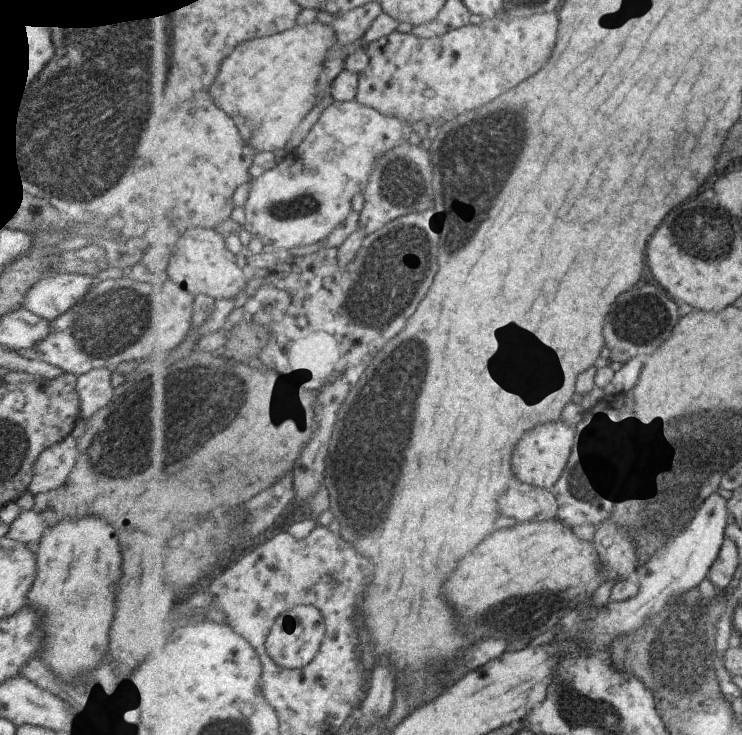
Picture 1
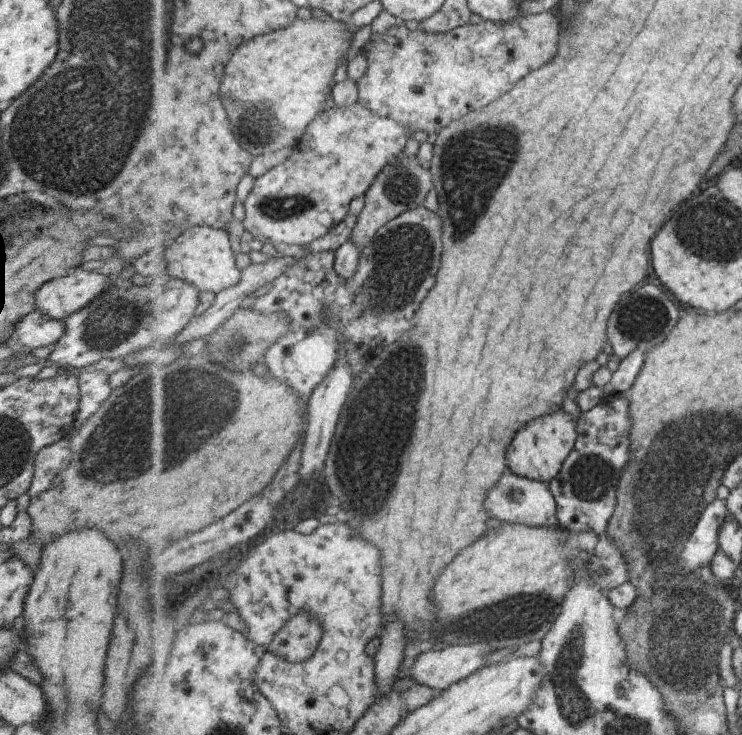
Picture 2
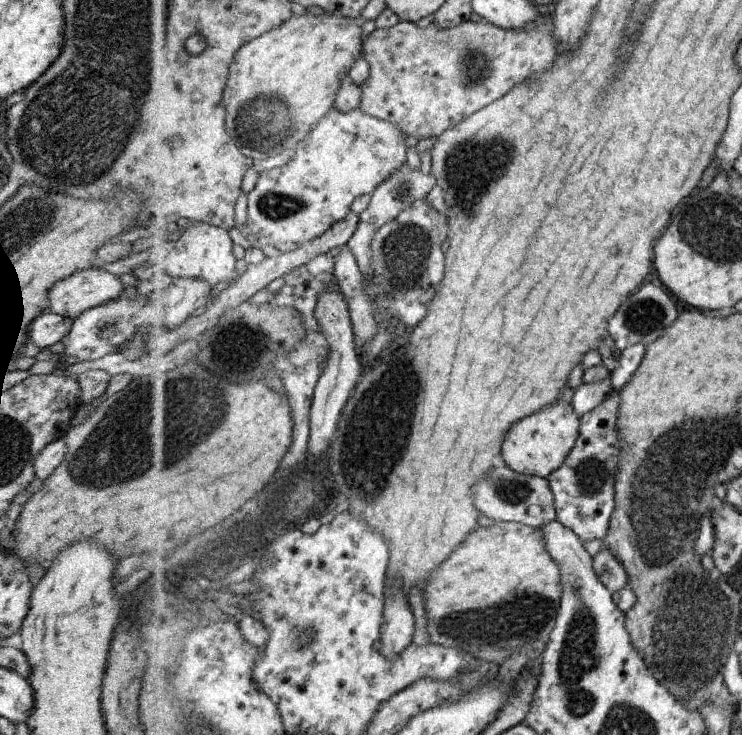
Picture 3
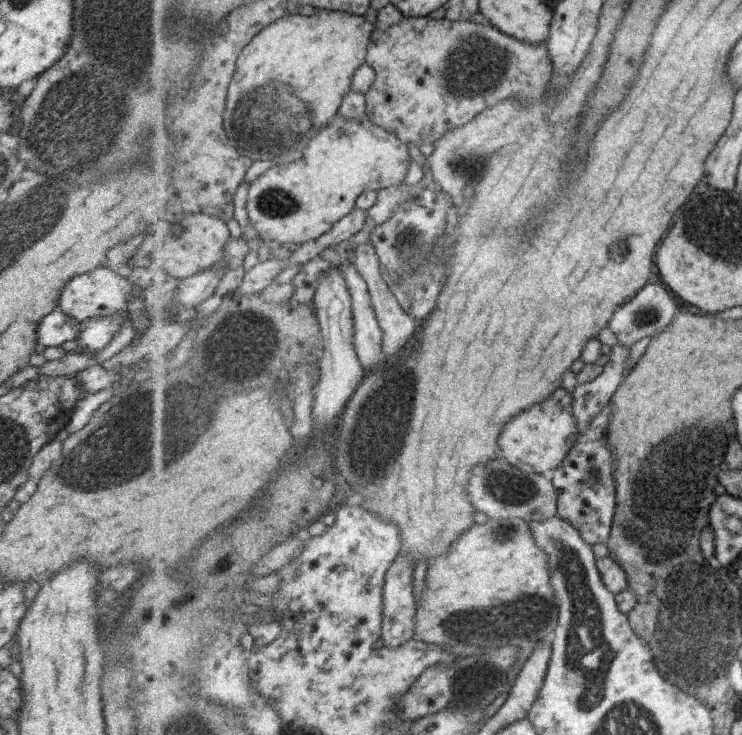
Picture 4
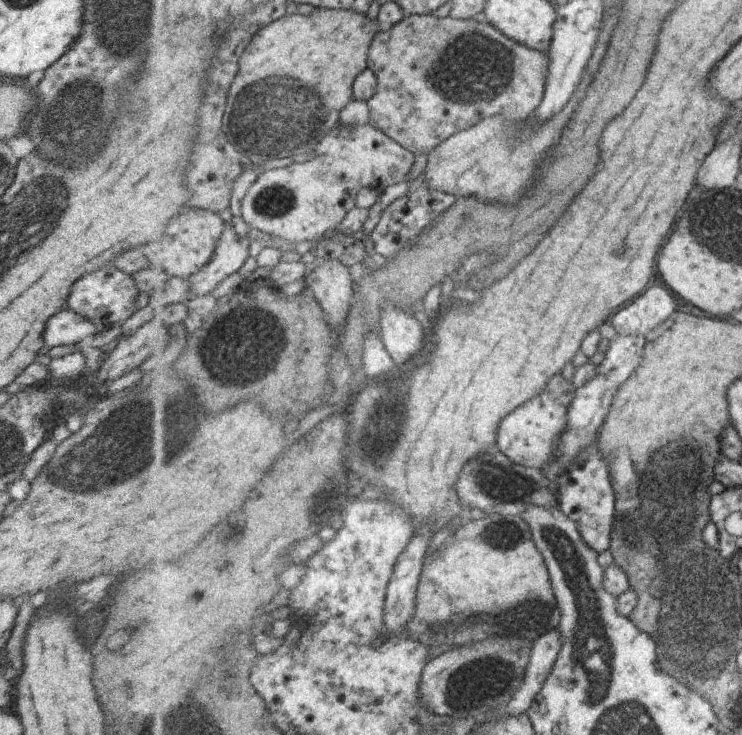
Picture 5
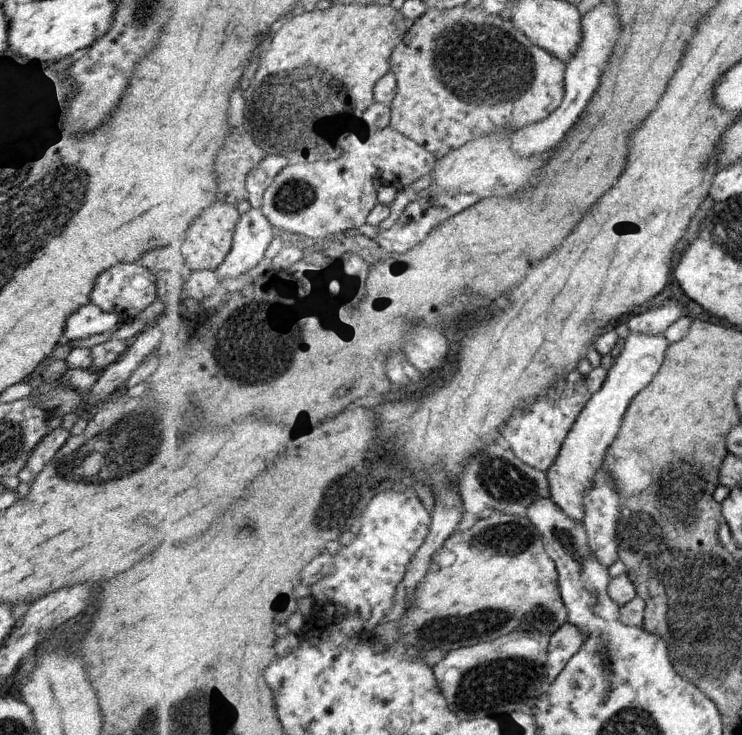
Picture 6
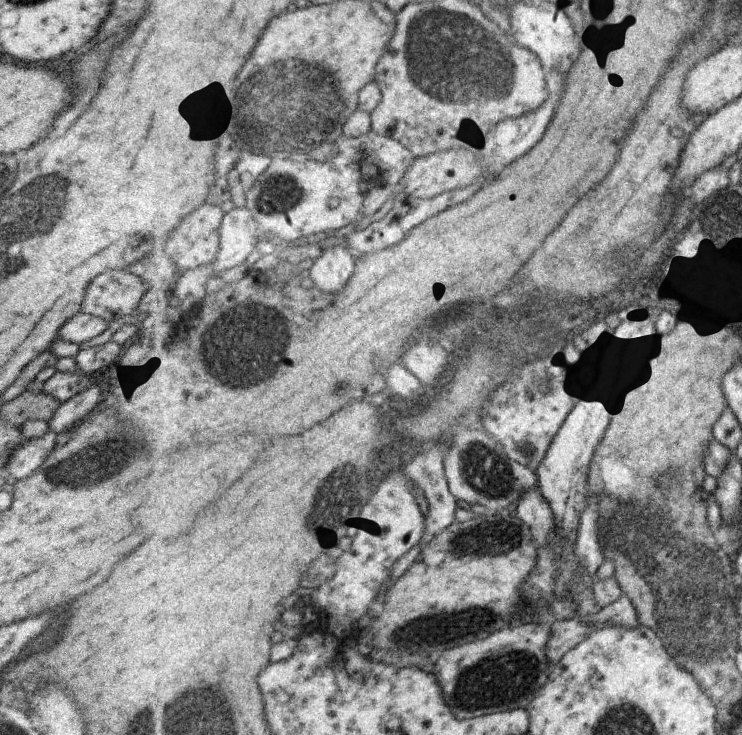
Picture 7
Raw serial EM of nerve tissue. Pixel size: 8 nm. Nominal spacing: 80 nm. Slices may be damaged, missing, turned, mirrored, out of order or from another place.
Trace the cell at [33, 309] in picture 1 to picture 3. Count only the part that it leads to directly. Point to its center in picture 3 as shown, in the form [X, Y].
[83, 291]

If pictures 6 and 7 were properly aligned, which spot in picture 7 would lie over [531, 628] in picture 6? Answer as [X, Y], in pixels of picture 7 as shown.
[523, 625]

